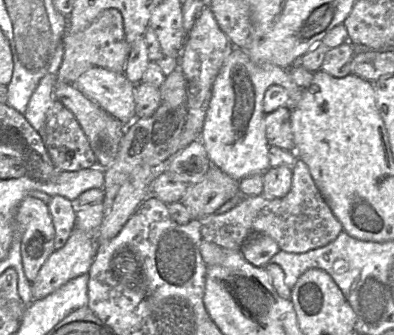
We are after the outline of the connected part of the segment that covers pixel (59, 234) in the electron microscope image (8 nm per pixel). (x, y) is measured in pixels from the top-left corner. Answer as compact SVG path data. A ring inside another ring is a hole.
M54 195L47 203L55 228L54 249L62 248L68 241L76 223L76 206L69 199Z

